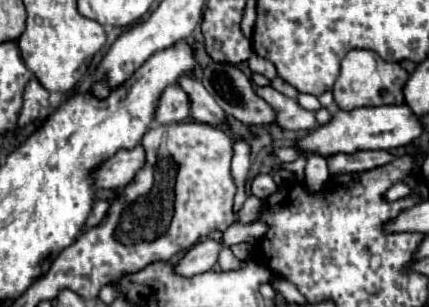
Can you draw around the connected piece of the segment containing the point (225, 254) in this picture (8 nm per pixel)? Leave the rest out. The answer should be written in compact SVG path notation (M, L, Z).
M224 248L220 252L220 258L218 258L218 264L222 270L238 270L244 265L244 262L238 260L228 248Z

